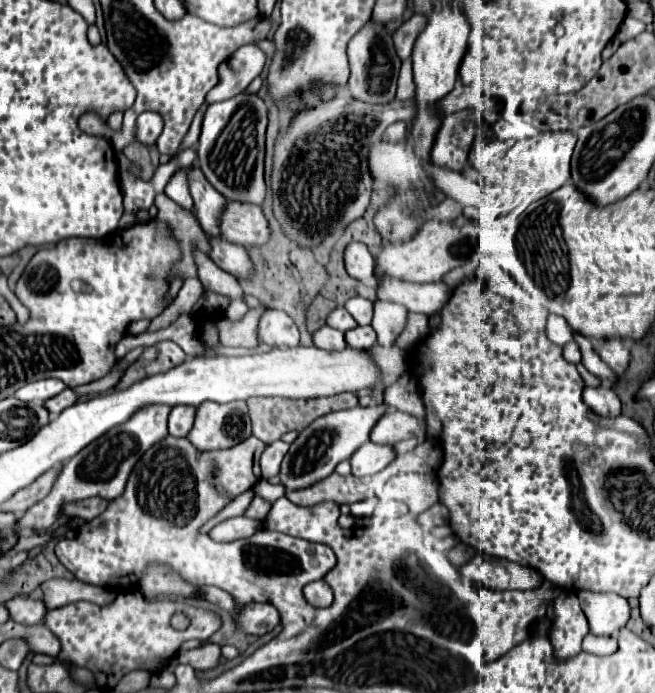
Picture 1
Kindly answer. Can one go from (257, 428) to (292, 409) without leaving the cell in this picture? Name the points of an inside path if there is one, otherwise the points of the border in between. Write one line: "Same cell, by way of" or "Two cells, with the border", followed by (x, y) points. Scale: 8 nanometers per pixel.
Same cell, by way of (257, 426)

